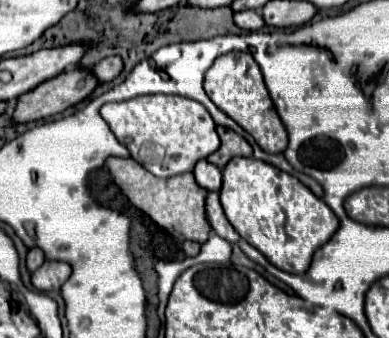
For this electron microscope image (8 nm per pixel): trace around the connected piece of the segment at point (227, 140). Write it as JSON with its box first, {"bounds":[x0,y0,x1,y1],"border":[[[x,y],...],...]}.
{"bounds":[208,126,252,170],"border":[[[218,126],[216,130],[218,130],[218,136],[222,140],[222,144],[216,152],[212,152],[208,156],[208,160],[214,166],[218,166],[222,170],[228,164],[228,160],[234,158],[234,156],[252,156],[252,146],[240,134],[236,134],[230,128],[224,128],[224,126]]]}

